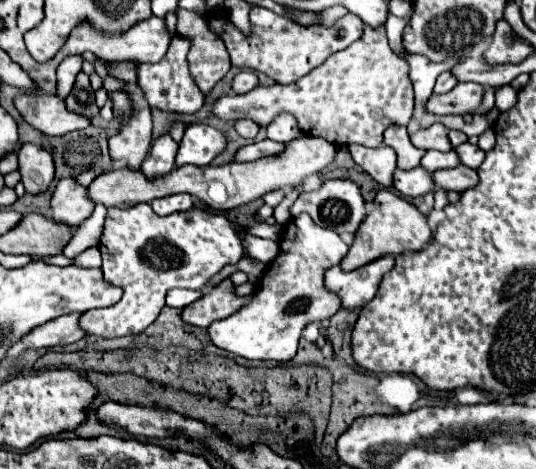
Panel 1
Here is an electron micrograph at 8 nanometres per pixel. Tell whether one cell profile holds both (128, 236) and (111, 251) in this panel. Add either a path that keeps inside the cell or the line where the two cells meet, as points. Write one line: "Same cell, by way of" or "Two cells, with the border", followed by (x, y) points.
Same cell, by way of (111, 228)

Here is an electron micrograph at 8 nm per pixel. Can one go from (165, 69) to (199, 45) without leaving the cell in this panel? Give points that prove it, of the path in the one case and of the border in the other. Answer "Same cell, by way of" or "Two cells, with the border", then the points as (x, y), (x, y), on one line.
Two cells, with the border (177, 35), (183, 36), (190, 41), (187, 63), (189, 64), (191, 77), (203, 94)

